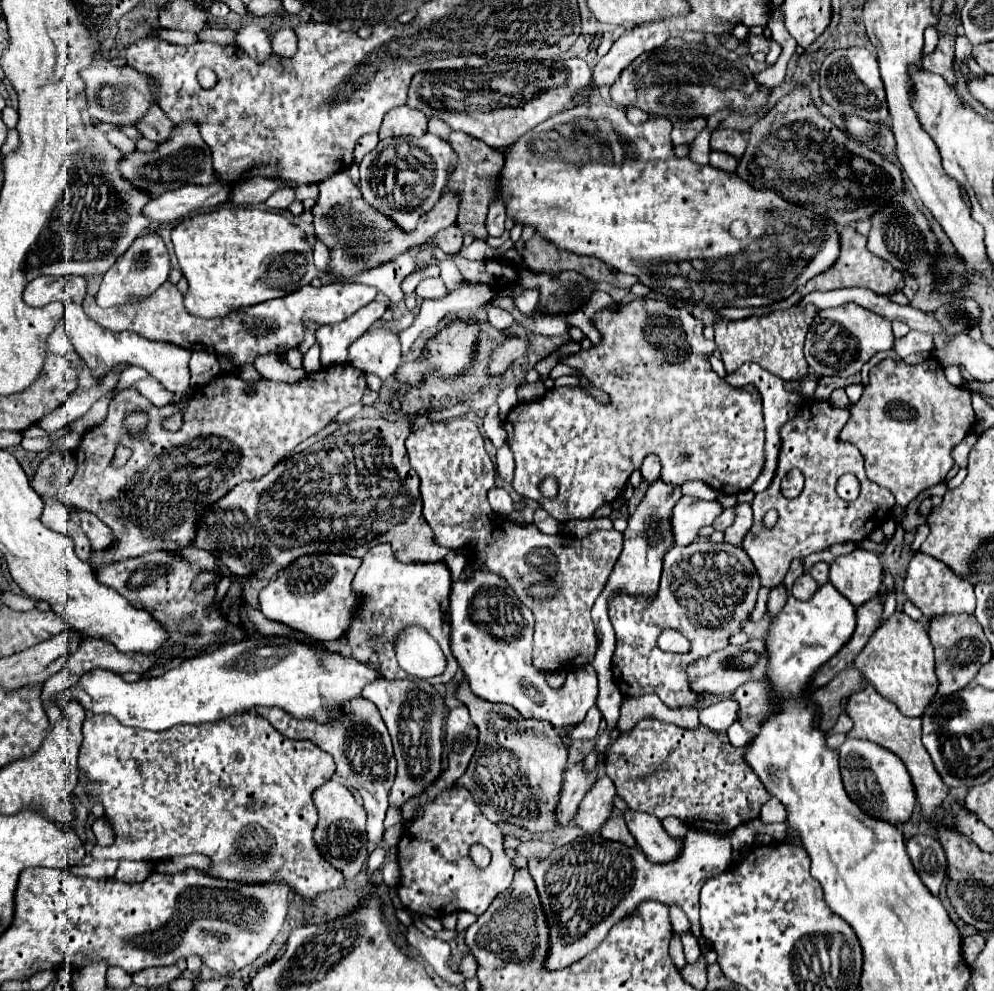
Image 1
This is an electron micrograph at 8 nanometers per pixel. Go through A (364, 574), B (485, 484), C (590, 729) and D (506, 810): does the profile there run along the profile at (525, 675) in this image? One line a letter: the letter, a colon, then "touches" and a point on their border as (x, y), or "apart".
A: touches (449, 628)
B: touches (518, 602)
C: touches (584, 718)
D: touches (511, 707)

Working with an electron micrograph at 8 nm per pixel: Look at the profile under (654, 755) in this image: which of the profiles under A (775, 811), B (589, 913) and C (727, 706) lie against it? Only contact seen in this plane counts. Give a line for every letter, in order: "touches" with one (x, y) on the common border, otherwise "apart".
A: touches (762, 806)
B: touches (708, 830)
C: touches (712, 728)

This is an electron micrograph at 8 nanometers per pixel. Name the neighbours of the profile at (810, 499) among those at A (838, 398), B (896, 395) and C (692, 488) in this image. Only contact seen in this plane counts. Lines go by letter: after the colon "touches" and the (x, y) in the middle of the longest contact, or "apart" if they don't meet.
A: touches (837, 406)
B: touches (863, 459)
C: apart

